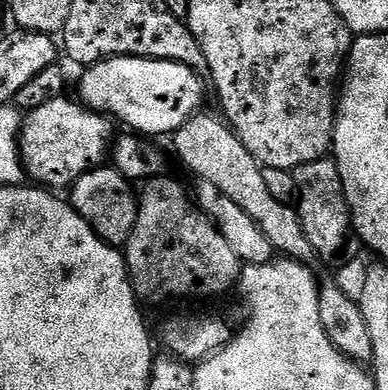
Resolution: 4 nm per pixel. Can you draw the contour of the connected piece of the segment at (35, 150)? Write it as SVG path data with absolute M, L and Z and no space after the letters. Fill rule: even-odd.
M68 98L46 101L46 105L27 112L22 119L20 158L24 161L24 170L29 180L48 189L71 188L76 180L109 158L114 142L114 123L109 116L89 111L75 98Z

